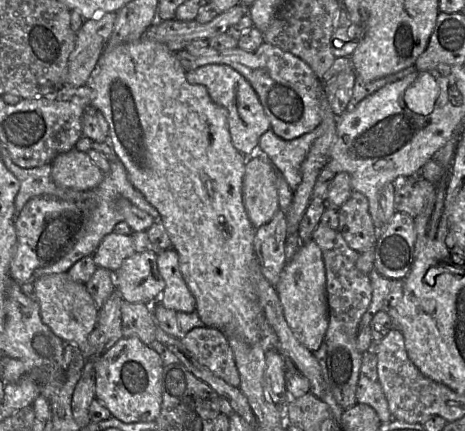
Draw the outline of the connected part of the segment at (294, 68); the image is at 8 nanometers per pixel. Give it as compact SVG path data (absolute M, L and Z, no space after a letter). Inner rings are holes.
M263 42L253 52L238 47L224 50L209 47L200 55L192 55L183 49L176 55L186 72L209 64L225 64L238 71L257 93L271 130L284 140L293 140L309 133L321 123L322 80L304 61L278 46Z

